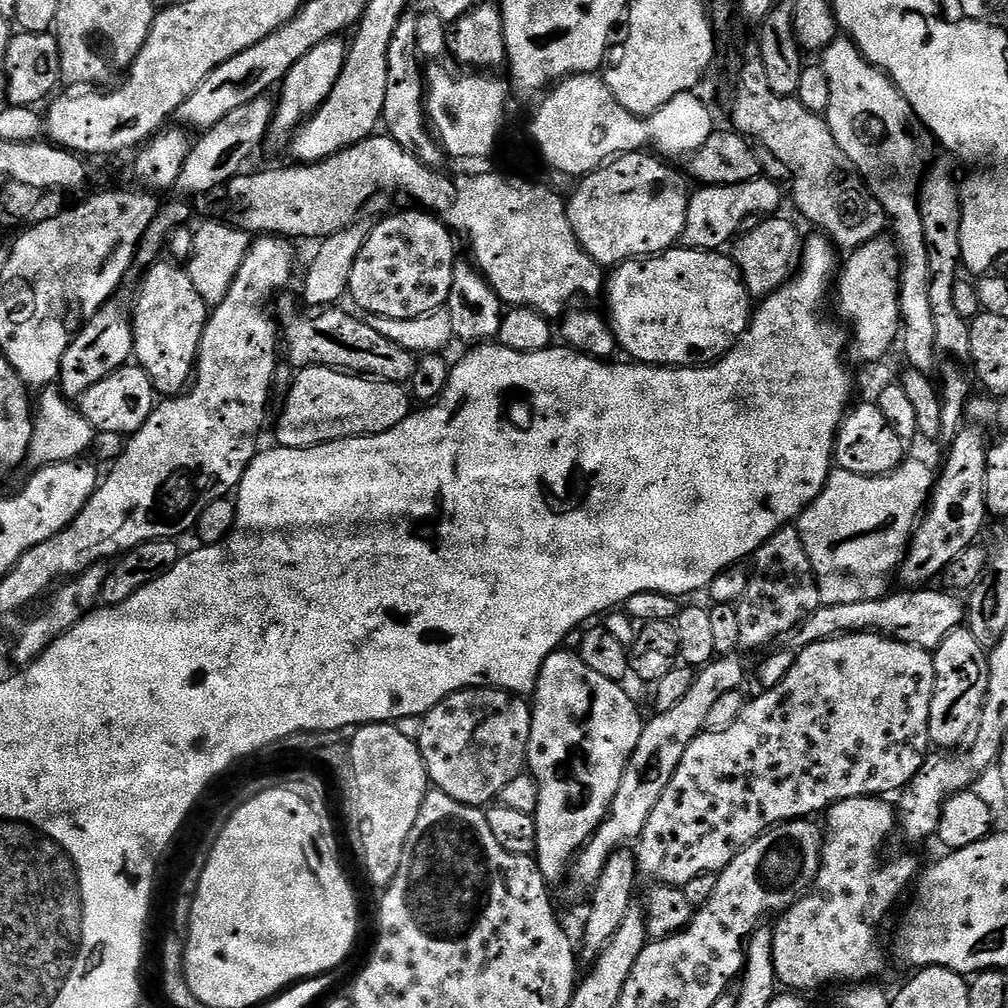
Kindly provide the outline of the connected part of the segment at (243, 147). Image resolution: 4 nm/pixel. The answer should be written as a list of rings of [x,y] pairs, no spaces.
[[[261,98],[246,102],[246,106],[238,106],[238,110],[226,114],[222,122],[201,131],[195,137],[190,154],[186,154],[186,166],[182,166],[179,191],[189,192],[192,196],[204,196],[215,188],[223,189],[234,177],[241,175],[249,167],[248,159],[259,150],[260,143],[269,135],[273,115],[273,101]]]

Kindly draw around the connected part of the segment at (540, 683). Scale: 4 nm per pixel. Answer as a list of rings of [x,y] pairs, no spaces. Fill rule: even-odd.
[[[557,650],[549,654],[542,670],[536,679],[536,690],[530,700],[532,709],[532,725],[530,726],[530,742],[528,743],[528,758],[526,761],[527,771],[536,780],[538,786],[538,806],[536,807],[536,829],[538,838],[536,839],[536,850],[534,859],[540,868],[549,885],[556,886],[560,879],[569,875],[570,869],[575,861],[577,852],[587,844],[589,838],[600,829],[600,823],[608,817],[610,806],[614,802],[614,794],[618,794],[618,782],[622,782],[622,774],[626,770],[626,762],[630,754],[634,754],[634,746],[638,746],[638,738],[642,738],[645,717],[640,717],[640,712],[636,709],[636,704],[632,701],[630,693],[624,689],[623,683],[604,677],[603,674],[597,674],[582,662],[582,658],[575,651]]]

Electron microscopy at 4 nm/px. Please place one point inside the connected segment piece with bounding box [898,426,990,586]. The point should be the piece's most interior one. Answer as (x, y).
(954, 516)

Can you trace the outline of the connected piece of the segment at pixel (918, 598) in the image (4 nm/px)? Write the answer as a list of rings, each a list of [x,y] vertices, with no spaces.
[[[928,586],[923,590],[893,591],[881,596],[879,600],[823,605],[817,612],[807,616],[795,632],[791,633],[791,647],[799,650],[814,642],[830,640],[834,636],[846,636],[849,632],[875,632],[887,636],[889,640],[934,650],[966,620],[966,604],[959,595],[948,590],[935,592],[934,589],[935,587]]]

